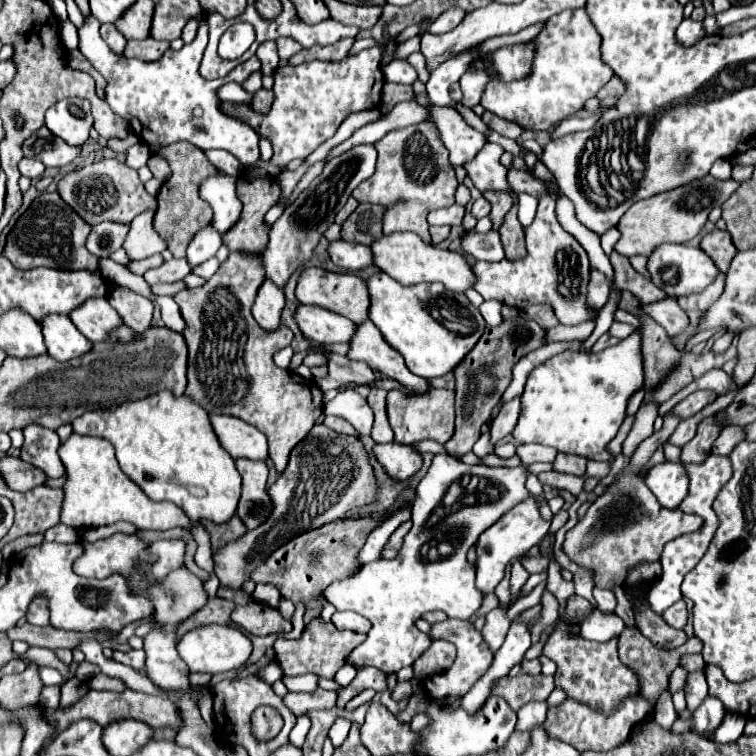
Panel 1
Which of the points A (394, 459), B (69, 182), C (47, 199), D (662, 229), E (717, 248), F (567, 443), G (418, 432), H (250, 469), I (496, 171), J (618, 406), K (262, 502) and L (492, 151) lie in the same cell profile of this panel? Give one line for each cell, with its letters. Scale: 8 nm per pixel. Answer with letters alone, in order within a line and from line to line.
A
B
C
D
E
F J
G
H K
I L

